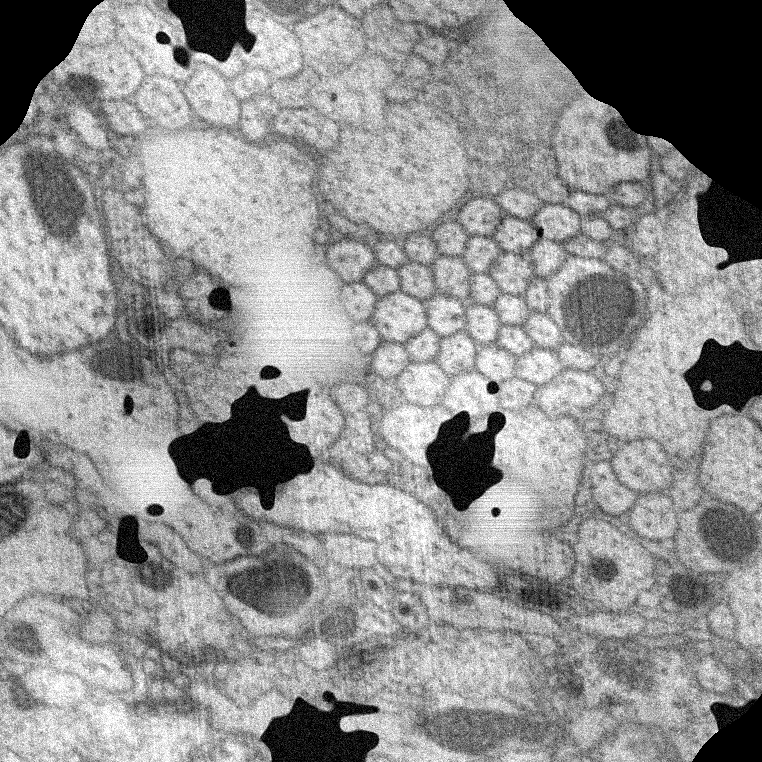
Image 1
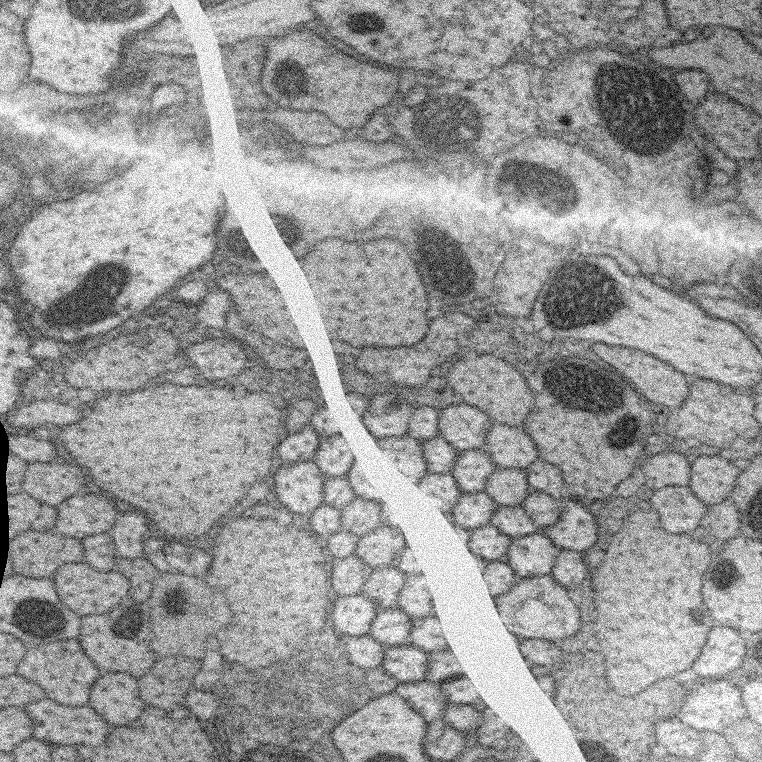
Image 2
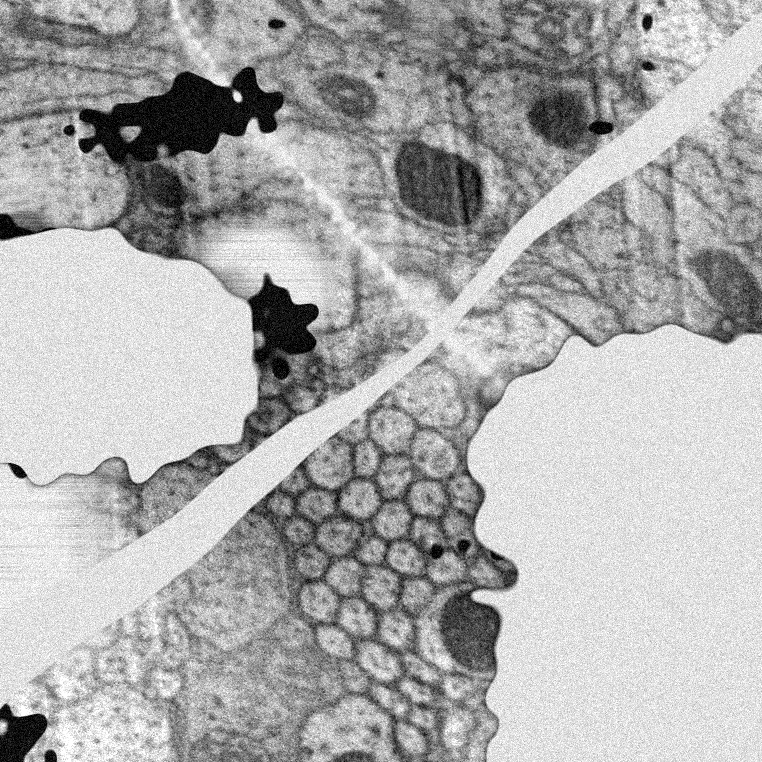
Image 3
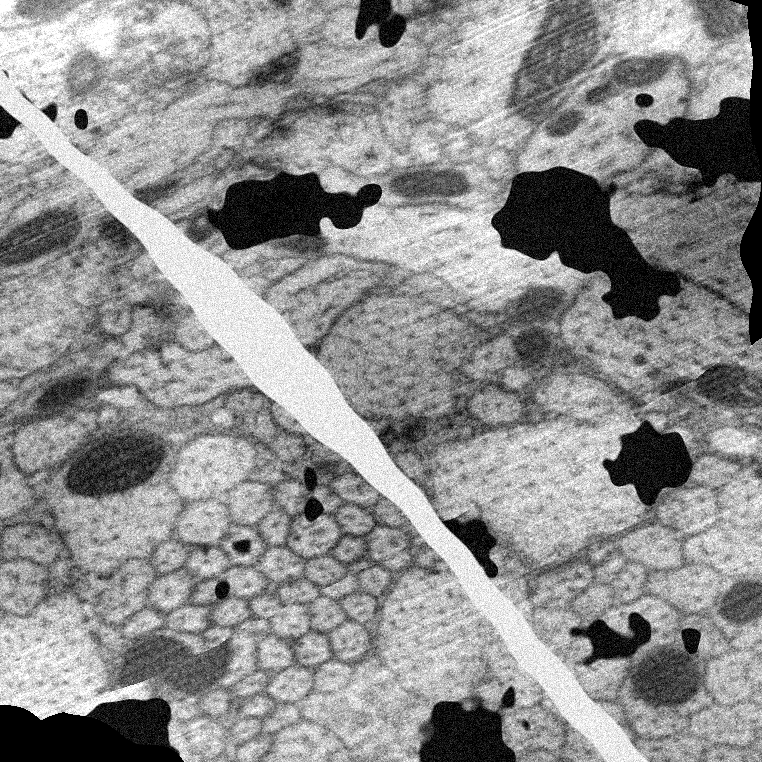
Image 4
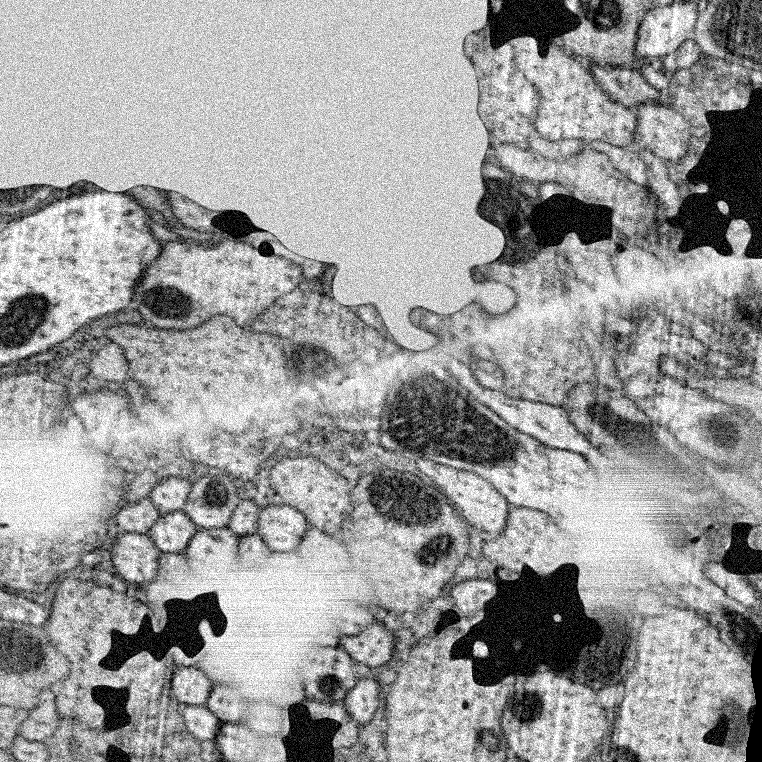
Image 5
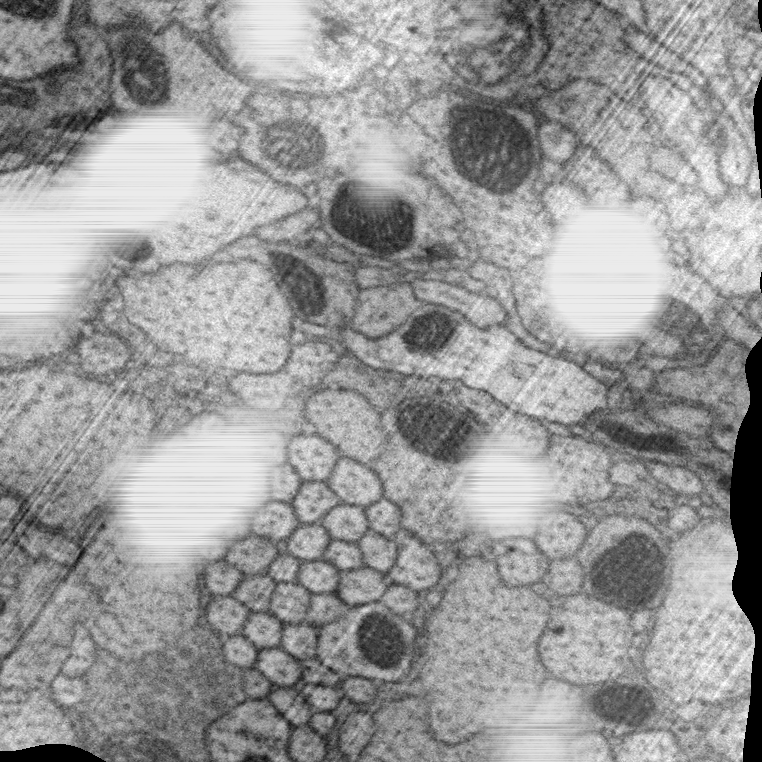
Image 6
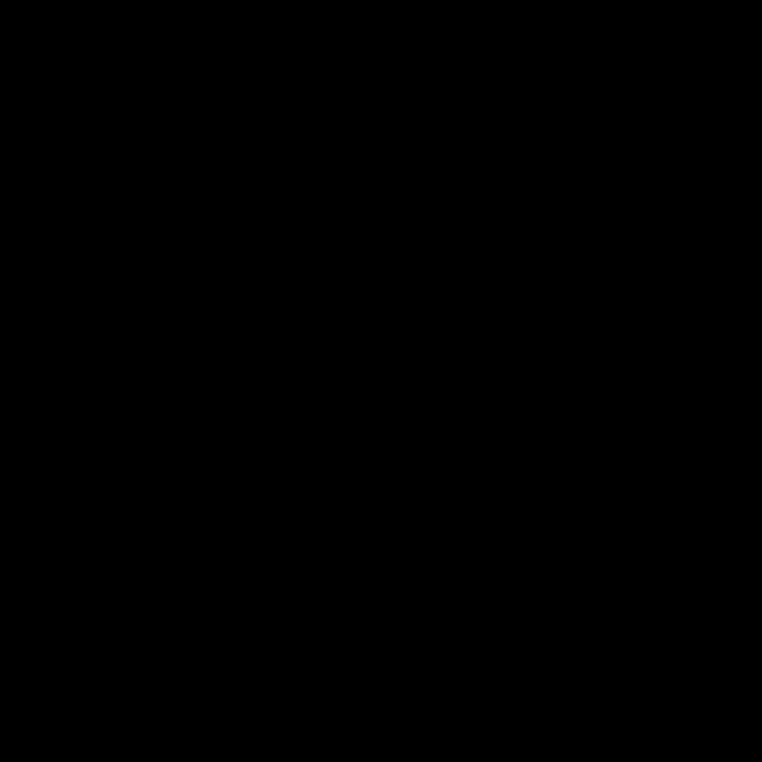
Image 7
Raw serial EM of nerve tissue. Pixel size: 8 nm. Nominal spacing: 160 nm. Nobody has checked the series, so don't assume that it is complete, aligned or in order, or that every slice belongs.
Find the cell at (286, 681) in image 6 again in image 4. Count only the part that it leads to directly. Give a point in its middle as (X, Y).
(291, 685)

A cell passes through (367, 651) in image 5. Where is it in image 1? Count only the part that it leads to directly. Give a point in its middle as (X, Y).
(571, 387)

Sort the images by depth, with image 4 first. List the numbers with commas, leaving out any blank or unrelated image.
4, 1, 3, 6, 2, 5

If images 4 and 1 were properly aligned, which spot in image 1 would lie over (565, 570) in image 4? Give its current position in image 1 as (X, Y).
(294, 137)

